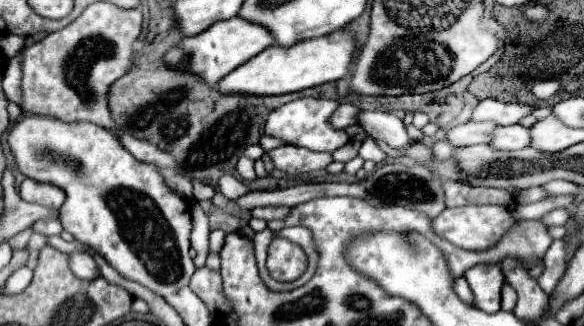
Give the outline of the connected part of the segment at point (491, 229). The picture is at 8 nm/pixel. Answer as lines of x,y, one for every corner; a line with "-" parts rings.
464,205
464,207
444,209
432,221
432,229
436,229
440,237
452,241
456,247
462,247
468,251
488,251
510,231
514,223
516,223
514,217
502,205

